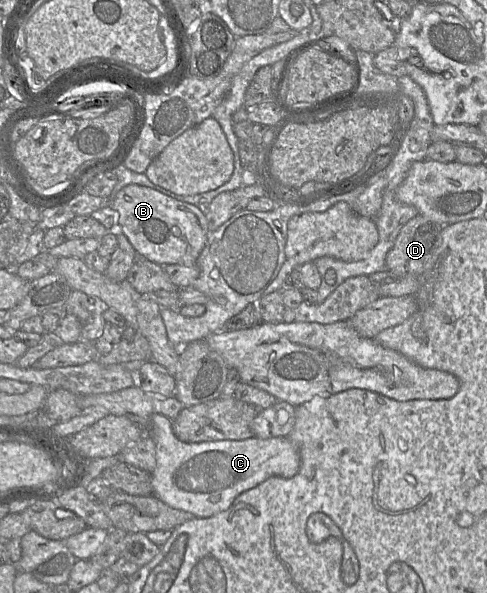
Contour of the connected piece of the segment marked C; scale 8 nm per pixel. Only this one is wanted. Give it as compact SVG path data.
M162 414L151 416L146 435L153 439L156 446L156 467L151 473L153 495L170 507L193 514L193 518L211 517L225 511L240 494L256 487L269 477L291 478L300 468L299 451L287 436L188 443L175 436L172 420Z

